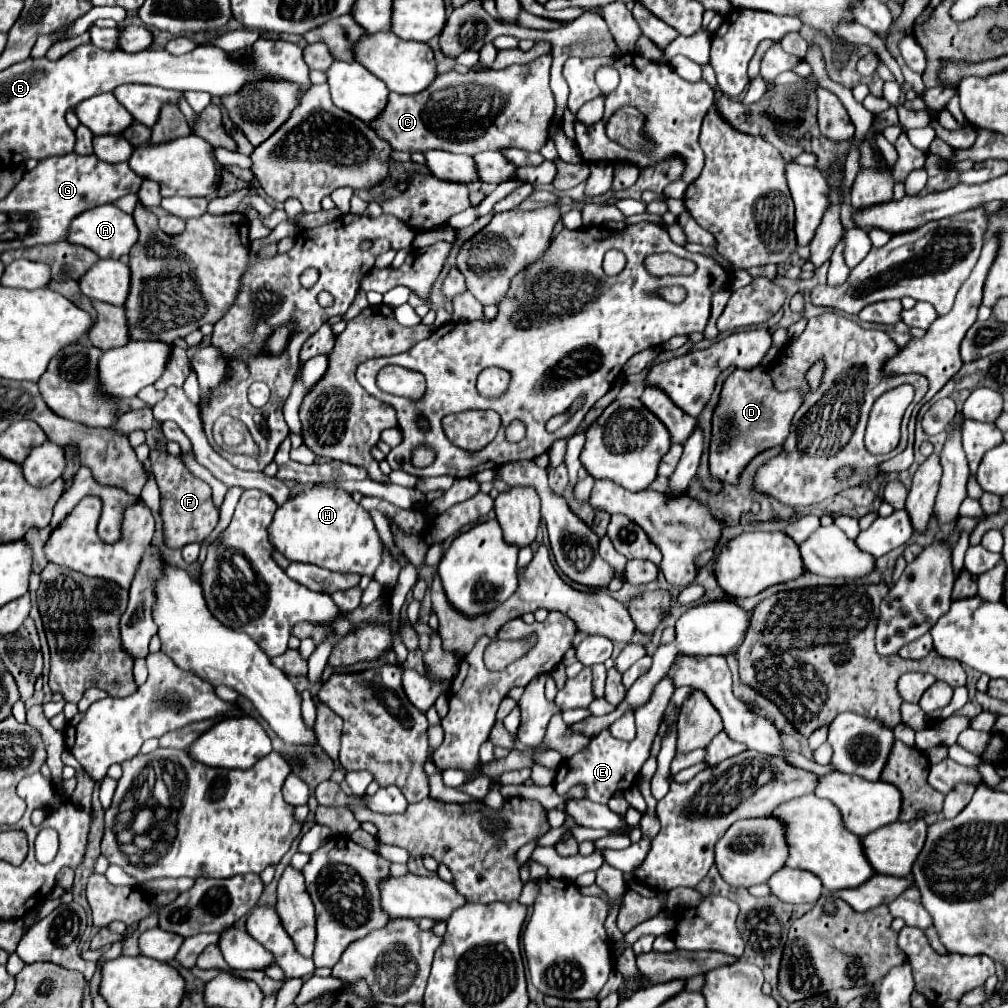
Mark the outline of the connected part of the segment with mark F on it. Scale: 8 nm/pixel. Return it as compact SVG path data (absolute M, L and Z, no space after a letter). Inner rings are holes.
M151 450L151 468L161 490L161 518L165 526L165 544L169 548L181 548L189 542L203 542L219 522L219 512L213 506L211 486L193 476L181 458L175 458L161 450Z

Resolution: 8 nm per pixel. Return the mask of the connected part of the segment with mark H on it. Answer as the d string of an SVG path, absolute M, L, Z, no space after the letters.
M305 488L295 498L277 508L269 526L273 546L293 562L311 562L335 572L359 572L373 576L383 560L383 542L367 510L353 498L345 498L345 490Z

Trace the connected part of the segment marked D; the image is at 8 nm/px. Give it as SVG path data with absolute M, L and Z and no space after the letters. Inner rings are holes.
M765 368L735 370L723 384L721 400L713 414L713 436L709 446L711 474L721 482L737 482L743 466L759 452L771 446L781 446L789 434L791 418L801 406L801 396L795 392L779 394L771 388L771 378Z

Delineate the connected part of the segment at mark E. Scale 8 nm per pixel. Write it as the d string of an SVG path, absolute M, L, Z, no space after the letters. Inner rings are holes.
M663 678L663 682L659 682L659 686L655 686L651 702L647 702L647 706L641 706L639 710L635 710L635 724L637 724L637 736L631 742L625 740L617 740L611 738L609 730L605 730L603 734L597 734L595 738L591 738L589 746L585 750L581 750L579 754L571 756L569 760L565 760L555 776L555 792L559 796L567 796L567 792L577 786L583 784L587 798L591 802L599 802L599 804L607 804L609 798L613 796L613 792L617 790L627 790L629 786L635 784L635 778L639 776L641 766L645 764L645 760L649 758L649 750L651 744L657 736L657 728L663 720L663 714L671 702L671 696L675 692L675 684L671 678Z

